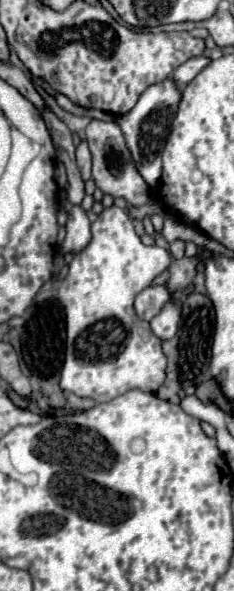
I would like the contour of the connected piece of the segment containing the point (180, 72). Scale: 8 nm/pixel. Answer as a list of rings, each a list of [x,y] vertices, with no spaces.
[[[206,56],[190,58],[190,60],[184,62],[180,68],[176,68],[176,72],[172,74],[172,78],[174,78],[180,86],[186,86],[186,84],[188,84],[200,70],[204,70],[208,64],[210,64],[210,58],[206,58]]]

